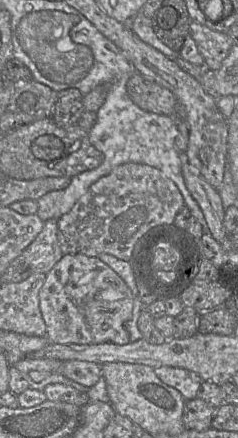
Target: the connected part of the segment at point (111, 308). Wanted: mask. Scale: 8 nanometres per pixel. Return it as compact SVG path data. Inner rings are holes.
M65 254L46 274L39 308L51 343L92 345L130 343L133 294L123 279L98 257Z

